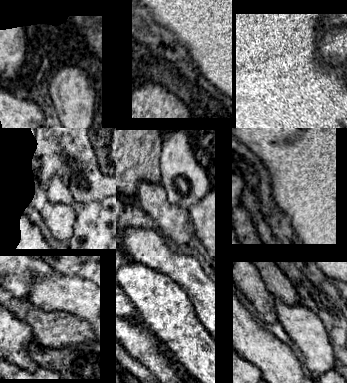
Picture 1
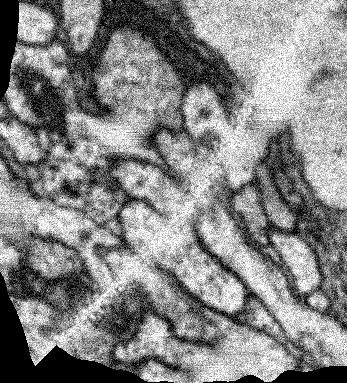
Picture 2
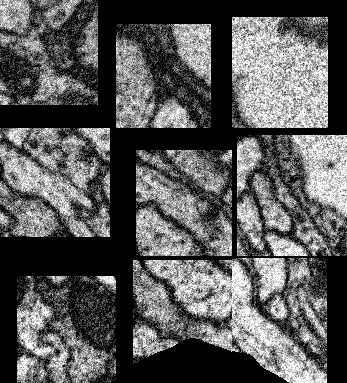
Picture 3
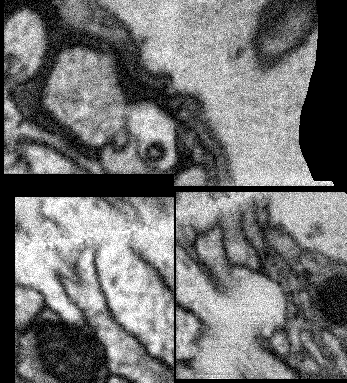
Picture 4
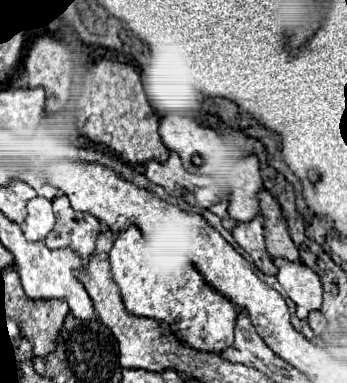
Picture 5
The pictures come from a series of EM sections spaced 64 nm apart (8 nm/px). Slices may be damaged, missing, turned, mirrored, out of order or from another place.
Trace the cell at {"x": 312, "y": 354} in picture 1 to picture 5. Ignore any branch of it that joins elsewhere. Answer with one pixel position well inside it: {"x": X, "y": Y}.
{"x": 303, "y": 286}

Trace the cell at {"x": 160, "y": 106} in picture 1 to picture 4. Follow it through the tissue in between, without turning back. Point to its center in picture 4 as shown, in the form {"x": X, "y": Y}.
{"x": 83, "y": 93}

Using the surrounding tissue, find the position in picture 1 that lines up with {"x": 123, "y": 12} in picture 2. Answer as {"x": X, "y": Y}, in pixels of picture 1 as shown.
{"x": 144, "y": 66}

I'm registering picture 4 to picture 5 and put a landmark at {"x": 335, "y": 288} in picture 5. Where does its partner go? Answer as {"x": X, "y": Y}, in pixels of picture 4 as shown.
{"x": 298, "y": 301}

